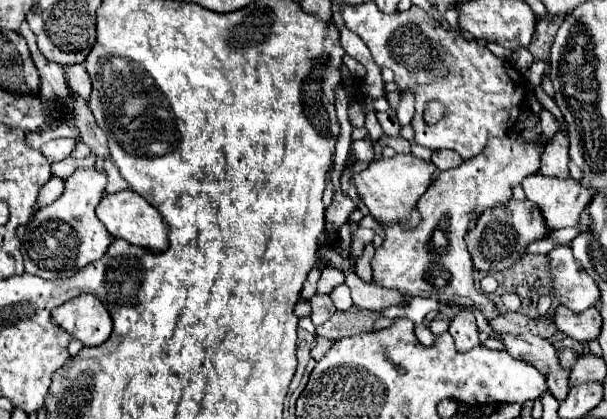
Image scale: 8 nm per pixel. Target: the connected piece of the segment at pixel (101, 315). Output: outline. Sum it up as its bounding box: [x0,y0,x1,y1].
[52,295,112,345]

